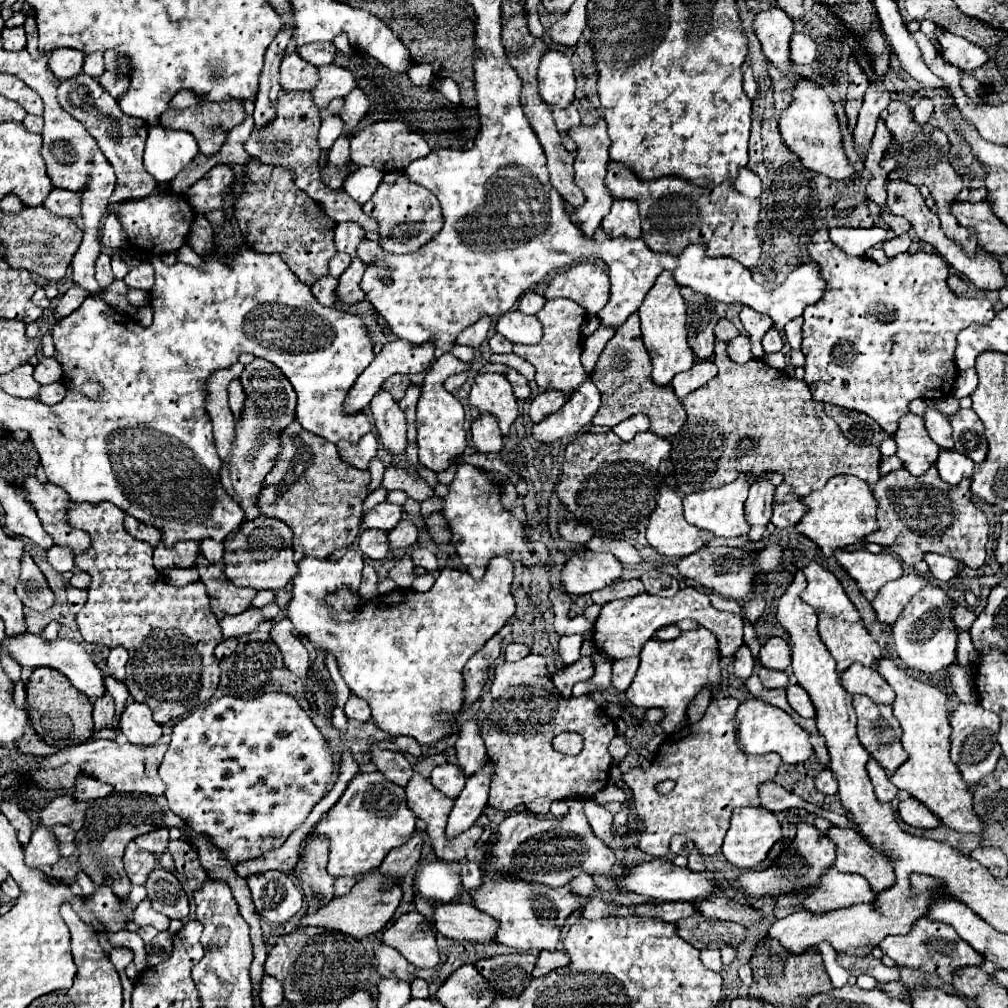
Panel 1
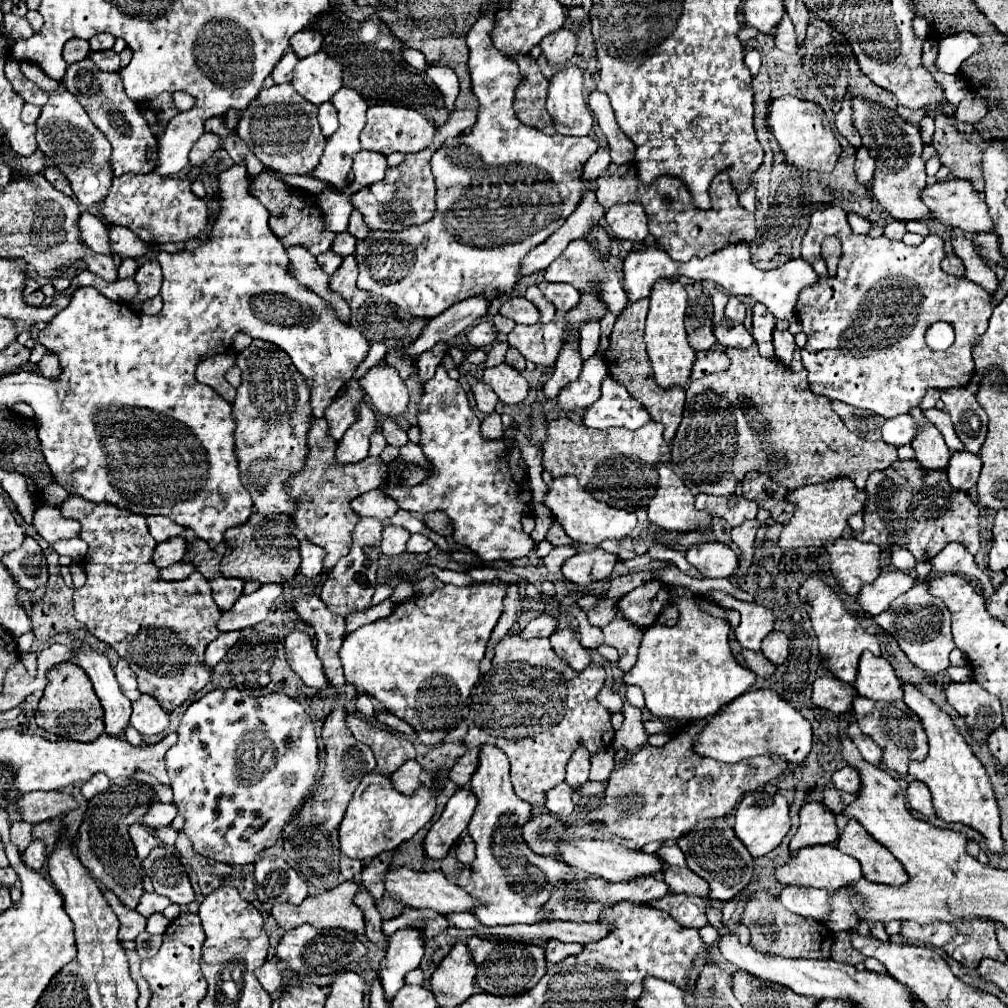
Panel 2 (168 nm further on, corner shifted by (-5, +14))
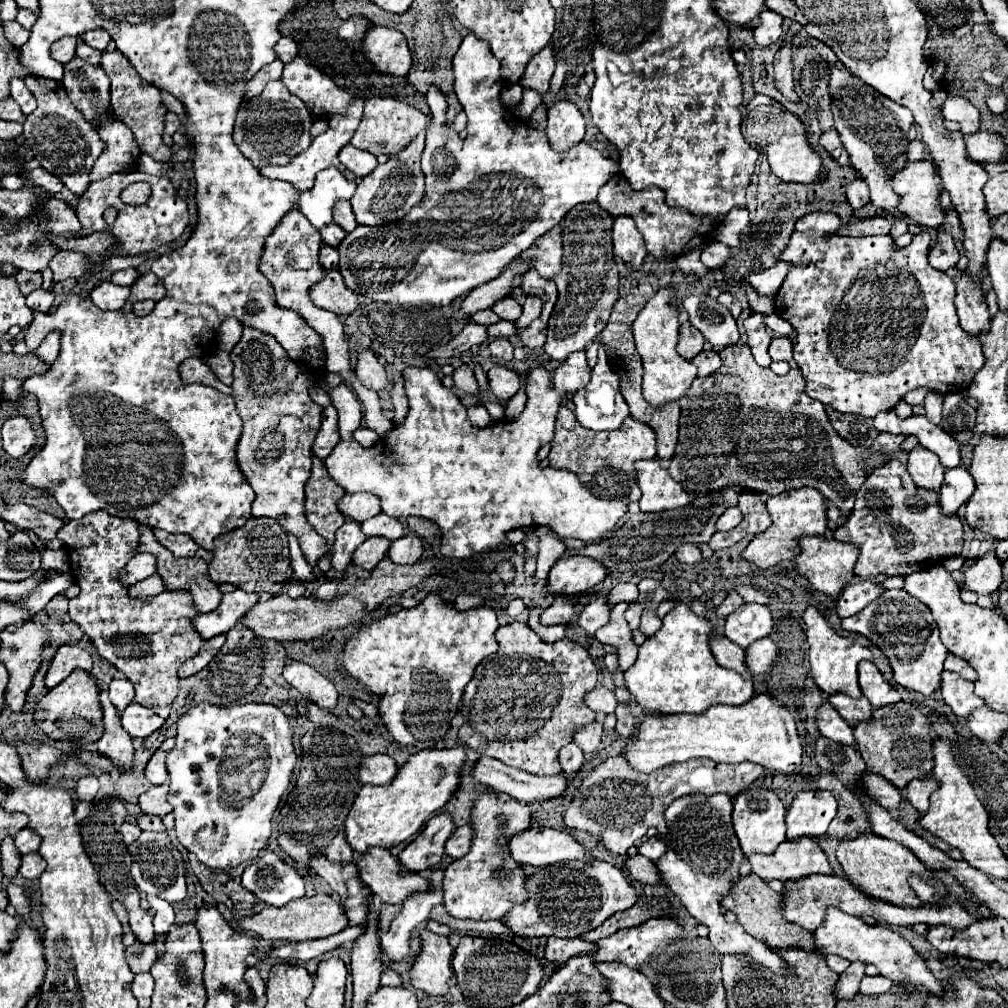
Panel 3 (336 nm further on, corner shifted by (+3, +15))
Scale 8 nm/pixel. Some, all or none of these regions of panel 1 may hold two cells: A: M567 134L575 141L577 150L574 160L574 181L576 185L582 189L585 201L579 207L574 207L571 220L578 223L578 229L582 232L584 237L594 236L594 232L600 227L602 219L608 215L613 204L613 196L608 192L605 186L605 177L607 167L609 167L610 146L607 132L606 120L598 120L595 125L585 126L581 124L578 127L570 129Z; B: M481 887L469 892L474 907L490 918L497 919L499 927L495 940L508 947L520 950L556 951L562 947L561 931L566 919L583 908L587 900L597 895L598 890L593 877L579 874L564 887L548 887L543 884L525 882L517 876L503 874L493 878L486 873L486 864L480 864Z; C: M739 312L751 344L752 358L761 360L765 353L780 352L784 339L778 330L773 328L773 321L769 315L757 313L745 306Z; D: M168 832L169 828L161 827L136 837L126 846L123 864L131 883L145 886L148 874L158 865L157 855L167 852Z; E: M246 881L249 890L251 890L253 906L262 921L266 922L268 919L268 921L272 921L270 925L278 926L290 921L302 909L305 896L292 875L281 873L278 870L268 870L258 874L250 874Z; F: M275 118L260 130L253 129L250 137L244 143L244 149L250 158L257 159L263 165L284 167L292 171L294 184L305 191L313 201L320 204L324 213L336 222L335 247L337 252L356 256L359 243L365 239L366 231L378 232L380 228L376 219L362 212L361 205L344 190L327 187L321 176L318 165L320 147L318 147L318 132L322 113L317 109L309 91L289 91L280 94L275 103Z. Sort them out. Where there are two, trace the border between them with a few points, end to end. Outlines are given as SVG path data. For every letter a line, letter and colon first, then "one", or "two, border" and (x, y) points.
A: one
B: one
C: two, border (772, 328), (760, 341), (765, 352)
D: two, border (134, 840), (137, 846), (156, 855)
E: one
F: two, border (337, 224), (345, 221), (356, 222), (365, 231)

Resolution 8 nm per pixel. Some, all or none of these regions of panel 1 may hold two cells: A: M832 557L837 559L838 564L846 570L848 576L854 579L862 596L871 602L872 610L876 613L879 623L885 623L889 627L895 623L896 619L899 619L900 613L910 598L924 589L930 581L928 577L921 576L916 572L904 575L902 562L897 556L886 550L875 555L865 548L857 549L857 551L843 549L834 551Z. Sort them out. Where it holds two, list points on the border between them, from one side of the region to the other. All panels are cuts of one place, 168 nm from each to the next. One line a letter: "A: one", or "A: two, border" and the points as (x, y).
A: two, border (903, 576), (886, 582), (871, 601)

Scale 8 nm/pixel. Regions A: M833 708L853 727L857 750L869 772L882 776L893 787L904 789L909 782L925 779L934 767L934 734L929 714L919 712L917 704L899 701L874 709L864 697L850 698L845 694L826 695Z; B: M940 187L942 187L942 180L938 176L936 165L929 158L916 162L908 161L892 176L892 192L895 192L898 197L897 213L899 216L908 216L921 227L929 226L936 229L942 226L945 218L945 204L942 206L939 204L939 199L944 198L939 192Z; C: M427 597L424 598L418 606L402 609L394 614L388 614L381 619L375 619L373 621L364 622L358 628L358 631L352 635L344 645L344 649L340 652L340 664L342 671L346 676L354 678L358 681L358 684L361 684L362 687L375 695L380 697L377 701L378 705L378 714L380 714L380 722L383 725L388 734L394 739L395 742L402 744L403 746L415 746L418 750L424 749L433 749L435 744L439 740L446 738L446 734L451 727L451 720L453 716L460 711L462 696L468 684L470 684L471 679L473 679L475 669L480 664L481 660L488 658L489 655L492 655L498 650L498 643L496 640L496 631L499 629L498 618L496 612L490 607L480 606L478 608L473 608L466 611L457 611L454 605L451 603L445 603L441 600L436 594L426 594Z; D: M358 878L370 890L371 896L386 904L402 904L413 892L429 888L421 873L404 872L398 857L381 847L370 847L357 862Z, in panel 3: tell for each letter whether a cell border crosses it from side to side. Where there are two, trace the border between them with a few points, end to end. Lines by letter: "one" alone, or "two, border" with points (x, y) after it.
A: two, border (874, 709), (870, 721), (859, 722), (853, 727)
B: one
C: one
D: one

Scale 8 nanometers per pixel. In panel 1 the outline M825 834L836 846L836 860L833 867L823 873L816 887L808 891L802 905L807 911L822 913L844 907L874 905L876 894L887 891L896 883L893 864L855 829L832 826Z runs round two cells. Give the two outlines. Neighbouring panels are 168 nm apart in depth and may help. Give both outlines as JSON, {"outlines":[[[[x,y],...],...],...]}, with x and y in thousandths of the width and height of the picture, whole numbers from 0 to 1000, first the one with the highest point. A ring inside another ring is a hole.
{"outlines":[[[[825,819],[820,826],[829,839],[827,860],[834,866],[848,866],[861,874],[868,887],[889,876],[886,857],[845,821]]],[[[826,859],[816,866],[799,891],[796,898],[801,904],[818,906],[837,900],[867,898],[869,887],[857,870],[834,866]]]]}

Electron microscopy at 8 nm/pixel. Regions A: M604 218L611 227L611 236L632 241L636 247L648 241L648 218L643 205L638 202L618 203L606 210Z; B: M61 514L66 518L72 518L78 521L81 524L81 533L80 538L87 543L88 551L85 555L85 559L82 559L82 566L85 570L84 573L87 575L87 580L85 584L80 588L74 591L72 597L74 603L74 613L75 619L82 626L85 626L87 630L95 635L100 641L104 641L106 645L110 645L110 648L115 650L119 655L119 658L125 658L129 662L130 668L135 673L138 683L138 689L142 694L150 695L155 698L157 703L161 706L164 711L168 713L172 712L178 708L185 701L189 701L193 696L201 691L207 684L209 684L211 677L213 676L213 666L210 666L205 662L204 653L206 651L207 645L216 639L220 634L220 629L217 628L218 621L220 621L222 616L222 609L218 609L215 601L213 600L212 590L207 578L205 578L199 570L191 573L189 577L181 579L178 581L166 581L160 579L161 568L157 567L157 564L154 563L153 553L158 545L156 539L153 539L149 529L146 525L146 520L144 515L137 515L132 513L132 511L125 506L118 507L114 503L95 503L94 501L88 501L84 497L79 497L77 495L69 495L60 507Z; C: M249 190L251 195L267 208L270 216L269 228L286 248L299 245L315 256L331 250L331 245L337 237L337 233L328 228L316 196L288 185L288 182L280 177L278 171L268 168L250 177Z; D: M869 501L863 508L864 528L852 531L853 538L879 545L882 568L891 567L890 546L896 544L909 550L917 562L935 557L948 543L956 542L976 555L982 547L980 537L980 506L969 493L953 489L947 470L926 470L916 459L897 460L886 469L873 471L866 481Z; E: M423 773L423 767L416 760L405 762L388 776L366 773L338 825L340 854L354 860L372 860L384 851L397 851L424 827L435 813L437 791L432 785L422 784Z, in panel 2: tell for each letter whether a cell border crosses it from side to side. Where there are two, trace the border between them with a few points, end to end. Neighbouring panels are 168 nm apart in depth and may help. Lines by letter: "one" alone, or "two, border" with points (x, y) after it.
A: one
B: one
C: one
D: one
E: two, border (388, 775), (392, 784), (404, 794), (412, 794), (422, 784)

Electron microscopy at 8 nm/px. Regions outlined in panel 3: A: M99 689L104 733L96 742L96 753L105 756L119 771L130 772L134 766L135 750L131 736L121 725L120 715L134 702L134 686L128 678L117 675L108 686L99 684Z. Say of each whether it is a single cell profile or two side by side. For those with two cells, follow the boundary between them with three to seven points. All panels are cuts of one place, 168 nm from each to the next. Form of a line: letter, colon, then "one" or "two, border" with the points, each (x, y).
A: two, border (107, 686), (109, 702), (119, 715)

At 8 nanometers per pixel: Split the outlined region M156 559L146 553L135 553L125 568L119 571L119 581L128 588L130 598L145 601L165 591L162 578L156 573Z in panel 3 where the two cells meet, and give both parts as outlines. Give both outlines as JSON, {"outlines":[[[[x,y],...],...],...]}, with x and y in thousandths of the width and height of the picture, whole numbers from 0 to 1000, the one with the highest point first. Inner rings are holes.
{"outlines":[[[[134,549],[124,563],[118,566],[118,576],[124,583],[132,582],[136,577],[155,569],[155,563],[155,555],[151,551]]],[[[155,568],[127,583],[127,590],[129,593],[144,596],[144,594],[159,590],[160,586],[164,586],[164,581],[161,579],[161,573]]]]}

